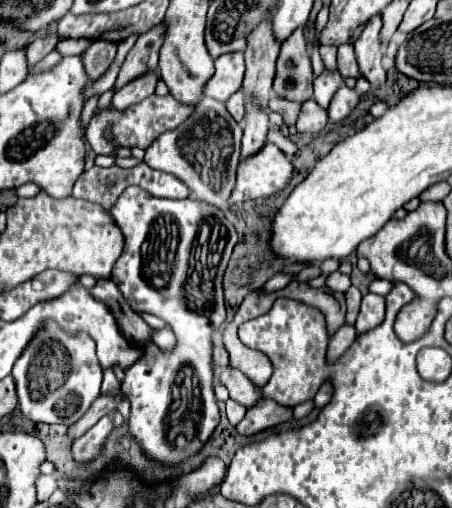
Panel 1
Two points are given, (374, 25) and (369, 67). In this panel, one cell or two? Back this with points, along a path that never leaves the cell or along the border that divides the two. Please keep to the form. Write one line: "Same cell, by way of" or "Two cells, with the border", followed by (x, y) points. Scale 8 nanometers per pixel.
Same cell, by way of (364, 46)

